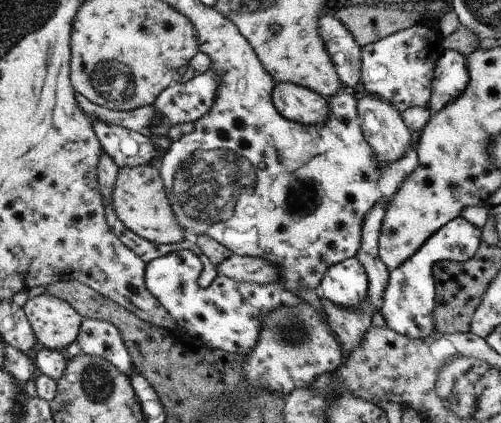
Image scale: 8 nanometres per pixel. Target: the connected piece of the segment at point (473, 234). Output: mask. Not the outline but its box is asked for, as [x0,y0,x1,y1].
[379,216,483,339]

